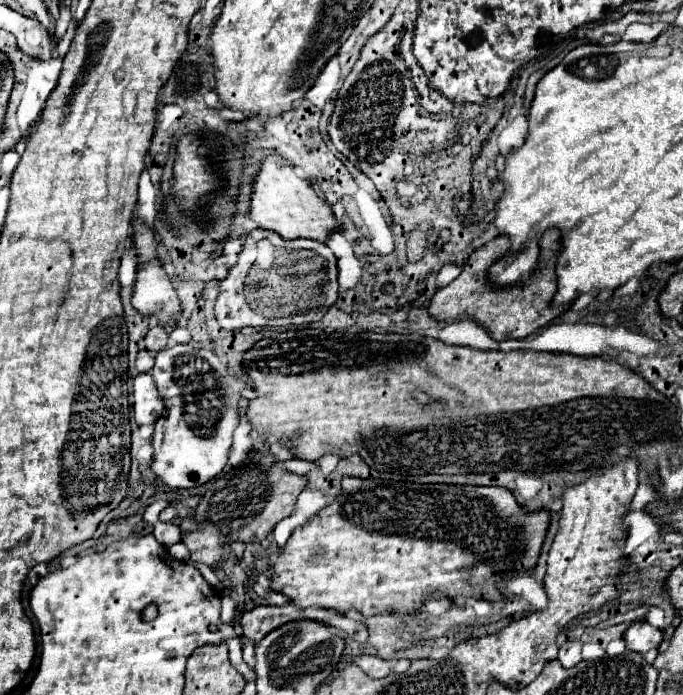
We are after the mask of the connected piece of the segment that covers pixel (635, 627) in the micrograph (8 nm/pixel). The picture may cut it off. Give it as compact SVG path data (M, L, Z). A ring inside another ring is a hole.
M636 621L628 627L624 633L626 647L636 653L646 653L652 647L658 647L662 643L662 631L648 625L646 621Z

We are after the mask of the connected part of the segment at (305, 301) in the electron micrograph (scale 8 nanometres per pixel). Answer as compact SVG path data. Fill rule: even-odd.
M256 229L246 239L236 267L220 281L216 319L224 329L304 325L336 303L338 269L328 245L312 239L284 241L266 229Z

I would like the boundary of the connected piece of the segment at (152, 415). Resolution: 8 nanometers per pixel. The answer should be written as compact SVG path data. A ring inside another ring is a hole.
M150 373L134 377L134 417L138 425L154 425L164 413L164 399L156 389Z

